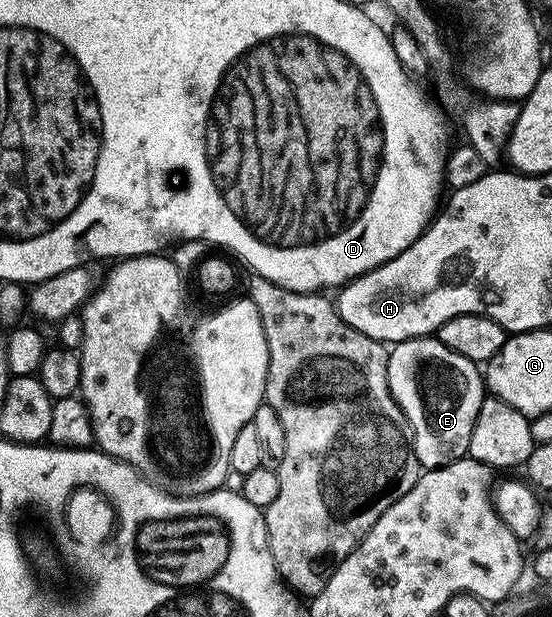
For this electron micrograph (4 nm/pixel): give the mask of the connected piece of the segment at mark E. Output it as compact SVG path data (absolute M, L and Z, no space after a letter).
M424 336L407 338L404 342L396 342L390 347L387 375L391 395L403 409L403 415L407 417L420 467L436 470L438 466L448 466L459 458L468 457L469 436L473 436L473 424L477 420L477 412L481 412L481 404L485 397L485 378L480 367L465 356L453 352L453 348L445 348L445 344L441 344L438 337Z

